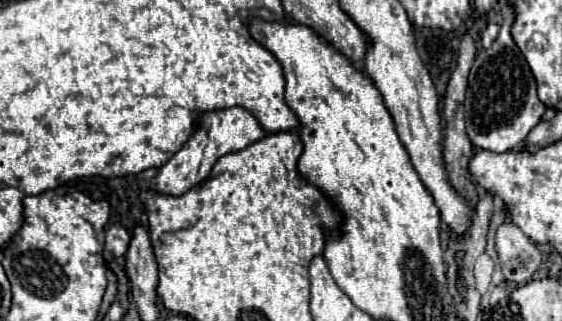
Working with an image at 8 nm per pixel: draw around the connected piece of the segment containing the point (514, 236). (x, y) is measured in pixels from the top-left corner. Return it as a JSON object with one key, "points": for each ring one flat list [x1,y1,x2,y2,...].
{"points":[[509,219,497,229,497,253,507,281,525,285,541,269,543,257,537,245]]}

